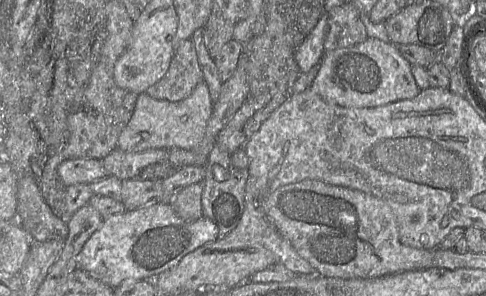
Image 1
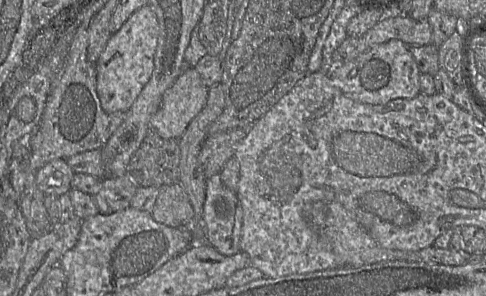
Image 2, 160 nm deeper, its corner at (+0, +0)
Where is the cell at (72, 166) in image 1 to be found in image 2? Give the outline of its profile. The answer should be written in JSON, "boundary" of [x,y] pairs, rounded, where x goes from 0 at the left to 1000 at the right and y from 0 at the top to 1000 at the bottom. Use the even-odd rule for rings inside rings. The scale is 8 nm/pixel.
{"boundary":[[[113,537],[72,581],[72,622],[91,655],[121,666],[146,639],[152,588],[136,541]]]}

